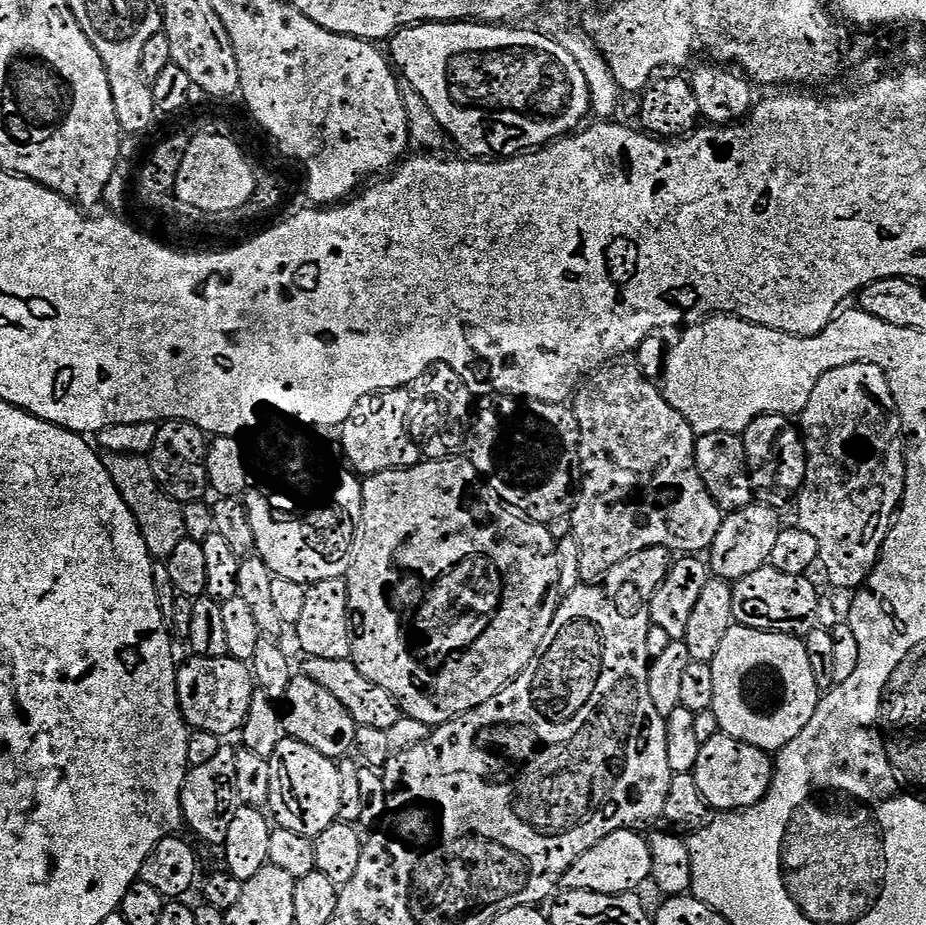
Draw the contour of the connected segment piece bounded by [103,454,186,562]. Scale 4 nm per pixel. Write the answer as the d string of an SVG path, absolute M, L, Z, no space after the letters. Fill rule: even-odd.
M108 454L103 457L103 462L105 468L108 469L108 476L118 490L118 494L134 514L136 525L140 527L140 533L148 547L148 553L157 561L167 561L168 556L174 554L174 546L178 546L178 542L182 542L186 538L184 535L184 514L181 505L177 504L175 500L169 500L164 491L158 486L158 482L148 465L147 456L114 456Z

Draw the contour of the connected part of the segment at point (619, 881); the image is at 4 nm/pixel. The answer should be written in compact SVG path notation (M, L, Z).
M623 828L598 842L586 854L582 854L566 870L562 884L569 892L582 890L594 894L606 894L607 896L620 896L623 892L635 893L645 883L649 883L652 875L652 863L650 862L650 846L647 839L639 831L631 828Z

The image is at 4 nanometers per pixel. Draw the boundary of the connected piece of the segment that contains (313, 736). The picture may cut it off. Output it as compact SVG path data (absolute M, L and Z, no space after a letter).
M293 675L282 701L282 732L285 737L306 742L306 746L318 750L318 754L339 761L351 753L357 727L354 718L350 718L346 706L342 706L338 698L334 698L328 690L322 690L322 686L310 677Z

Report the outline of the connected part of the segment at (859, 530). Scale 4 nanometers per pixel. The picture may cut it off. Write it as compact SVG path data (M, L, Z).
M861 362L822 374L810 394L810 402L806 402L798 417L798 427L806 450L806 478L794 504L800 511L798 526L818 542L818 564L821 569L824 567L829 582L836 588L859 589L880 559L886 534L904 497L904 437L884 372Z

